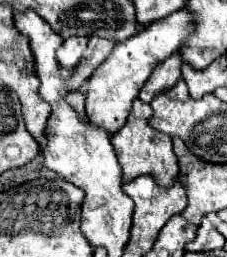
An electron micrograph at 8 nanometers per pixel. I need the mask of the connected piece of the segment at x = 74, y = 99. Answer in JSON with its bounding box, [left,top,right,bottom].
[67,91,85,118]

